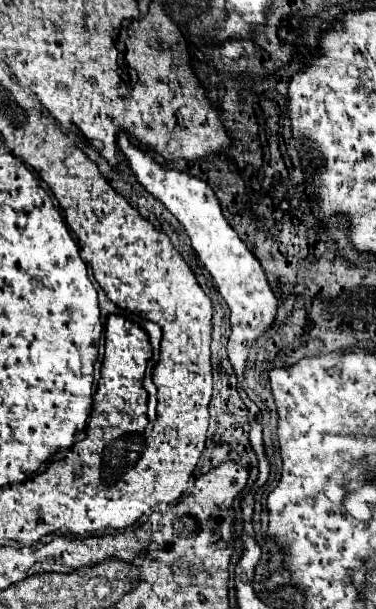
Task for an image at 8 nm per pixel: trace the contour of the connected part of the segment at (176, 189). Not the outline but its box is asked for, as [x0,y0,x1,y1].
[117,132,277,378]

